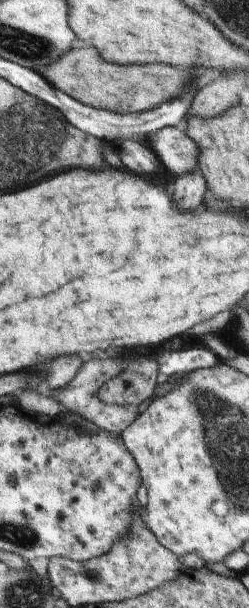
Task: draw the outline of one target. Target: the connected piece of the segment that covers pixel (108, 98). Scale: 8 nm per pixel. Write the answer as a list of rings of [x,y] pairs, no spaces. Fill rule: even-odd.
[[[90,46],[78,47],[52,61],[52,65],[40,67],[37,71],[52,87],[70,95],[96,109],[124,113],[144,113],[157,108],[166,99],[174,97],[182,87],[188,87],[190,75],[188,71],[178,71],[170,65],[118,65],[108,63],[98,57],[98,53]]]

